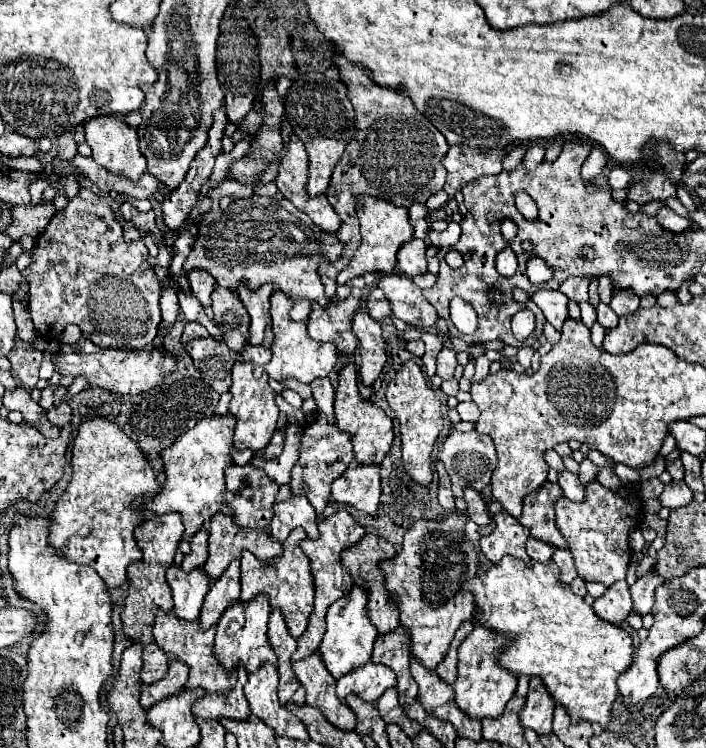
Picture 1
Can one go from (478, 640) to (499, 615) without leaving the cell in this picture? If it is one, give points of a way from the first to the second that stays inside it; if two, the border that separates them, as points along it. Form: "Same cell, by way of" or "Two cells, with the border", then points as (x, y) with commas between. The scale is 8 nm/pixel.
Two cells, with the border (476, 623), (496, 632), (496, 634), (504, 635), (508, 639), (508, 643), (500, 652), (497, 663), (509, 671), (509, 673), (517, 676)

